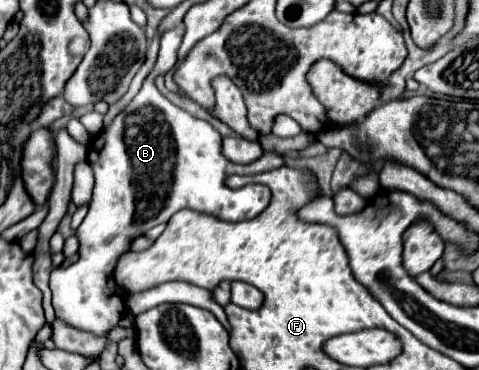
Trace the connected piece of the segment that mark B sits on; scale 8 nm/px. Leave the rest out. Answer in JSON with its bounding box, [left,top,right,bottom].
[49,25,283,337]

